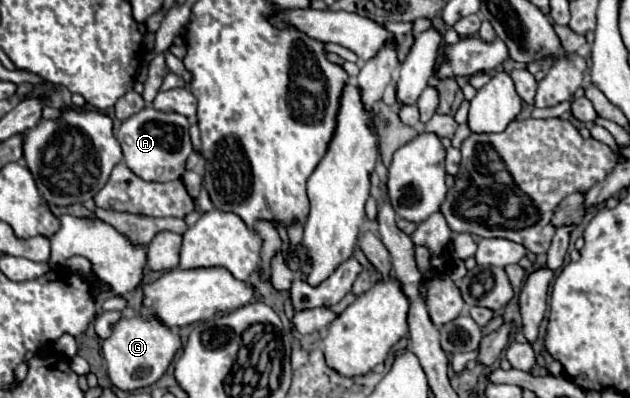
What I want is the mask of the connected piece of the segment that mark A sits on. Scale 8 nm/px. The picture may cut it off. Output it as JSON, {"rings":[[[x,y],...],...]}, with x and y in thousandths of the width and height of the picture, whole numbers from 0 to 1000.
{"rings":[[[230,269],[195,304],[186,349],[195,369],[195,410],[230,455],[275,455],[294,435],[294,405],[303,389],[300,304],[284,284],[259,284]]]}

